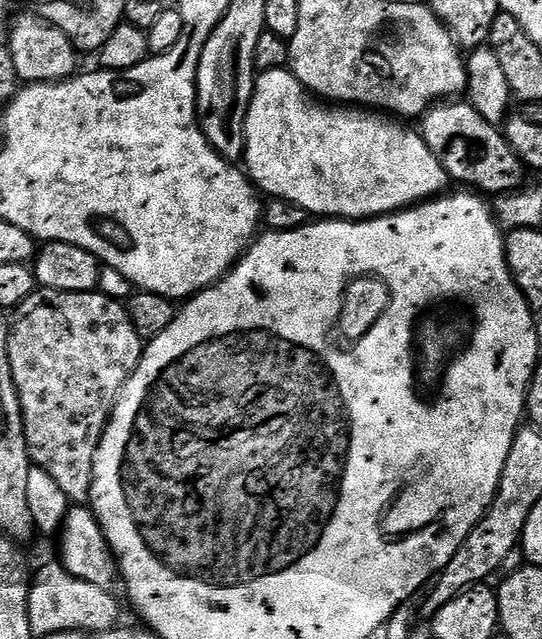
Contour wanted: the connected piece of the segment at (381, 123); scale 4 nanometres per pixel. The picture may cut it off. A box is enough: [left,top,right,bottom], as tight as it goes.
[242,67,450,220]

